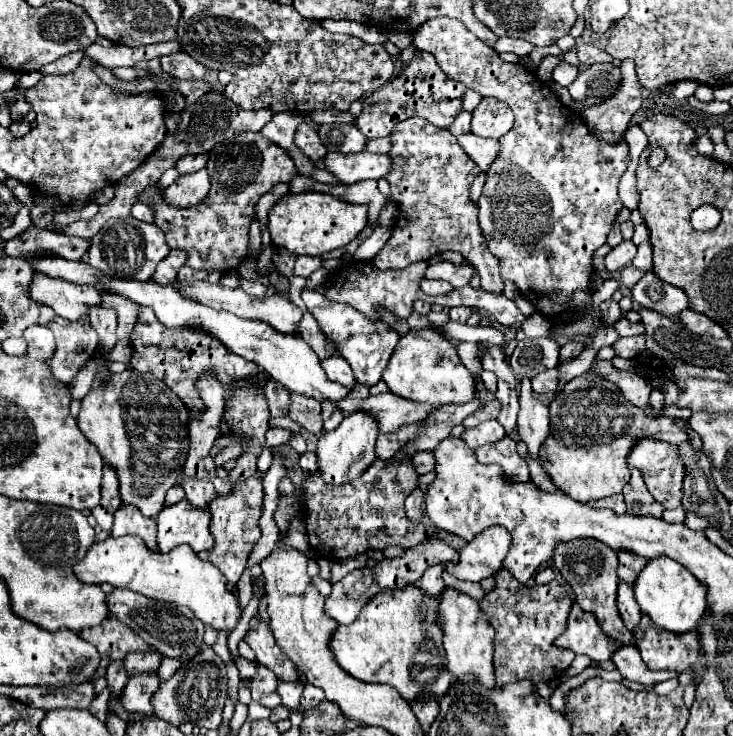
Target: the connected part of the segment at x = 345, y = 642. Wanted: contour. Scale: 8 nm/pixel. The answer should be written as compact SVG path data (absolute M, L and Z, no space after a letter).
M418 586L384 590L368 600L356 622L338 626L330 650L338 664L360 682L388 684L396 688L406 702L416 702L420 692L440 698L440 694L450 688L452 674L448 674L446 668L442 630L436 622L438 602L440 598L420 594Z

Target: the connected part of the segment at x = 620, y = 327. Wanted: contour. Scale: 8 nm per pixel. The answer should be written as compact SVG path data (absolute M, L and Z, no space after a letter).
M620 318L614 326L616 326L616 330L618 330L620 336L640 336L640 334L644 334L644 324L642 322L632 324L626 318Z

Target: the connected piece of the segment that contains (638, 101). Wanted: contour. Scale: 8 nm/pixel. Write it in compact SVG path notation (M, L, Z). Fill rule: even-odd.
M622 60L620 70L624 78L616 94L606 102L584 110L584 120L590 134L606 142L618 142L628 130L634 112L642 106L642 86L634 72L634 62Z

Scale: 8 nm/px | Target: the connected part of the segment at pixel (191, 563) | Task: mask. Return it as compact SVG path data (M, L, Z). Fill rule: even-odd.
M108 536L102 542L94 542L88 548L88 556L74 566L74 574L80 582L86 584L112 584L114 588L126 588L138 594L144 594L152 600L172 602L178 606L188 606L204 624L214 626L216 630L234 630L240 618L238 596L228 592L226 578L220 576L220 570L210 562L200 560L190 546L176 546L174 550L160 554L146 548L142 538Z

